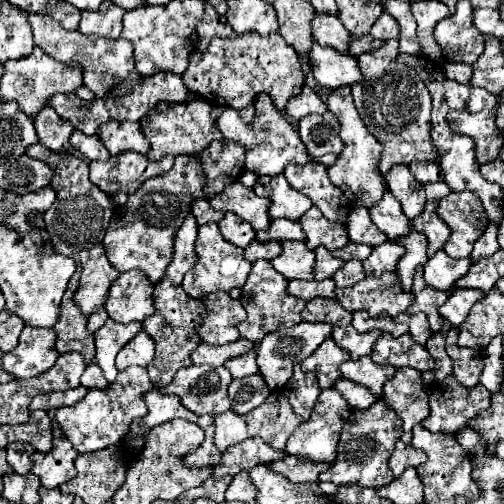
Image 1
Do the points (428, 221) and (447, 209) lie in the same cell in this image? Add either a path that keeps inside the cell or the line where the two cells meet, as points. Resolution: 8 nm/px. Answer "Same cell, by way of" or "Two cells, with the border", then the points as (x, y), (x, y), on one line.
Two cells, with the border (440, 200), (440, 203), (437, 203), (437, 215), (451, 228), (450, 239), (446, 242), (443, 249)

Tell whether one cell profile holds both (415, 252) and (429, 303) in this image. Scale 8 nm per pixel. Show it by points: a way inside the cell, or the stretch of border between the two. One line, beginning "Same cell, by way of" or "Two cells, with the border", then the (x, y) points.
Two cells, with the border (410, 290), (413, 286), (413, 277), (415, 274), (415, 269), (418, 266), (423, 265)

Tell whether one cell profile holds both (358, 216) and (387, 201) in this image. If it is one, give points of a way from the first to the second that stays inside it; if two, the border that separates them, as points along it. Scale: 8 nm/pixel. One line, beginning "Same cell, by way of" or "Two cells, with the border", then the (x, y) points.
Two cells, with the border (369, 209), (370, 218), (372, 219), (372, 222), (376, 224), (376, 226), (382, 232), (384, 232), (384, 234), (388, 237), (388, 240)

